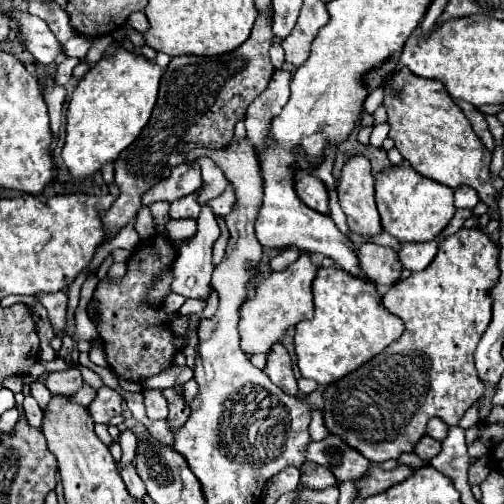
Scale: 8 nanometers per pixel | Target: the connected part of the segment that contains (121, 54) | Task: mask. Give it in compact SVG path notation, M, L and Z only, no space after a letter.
M118 49L114 57L100 59L76 85L66 111L66 143L62 159L72 177L90 177L130 147L150 119L158 97L162 69L142 55Z

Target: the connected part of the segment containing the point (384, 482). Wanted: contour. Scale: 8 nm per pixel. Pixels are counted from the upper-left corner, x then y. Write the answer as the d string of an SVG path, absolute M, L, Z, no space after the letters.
M400 465L392 471L384 471L380 467L372 469L370 477L366 477L358 483L358 497L370 497L374 493L382 493L382 491L390 489L392 485L408 479L412 473L414 473L414 467L408 467L408 465Z

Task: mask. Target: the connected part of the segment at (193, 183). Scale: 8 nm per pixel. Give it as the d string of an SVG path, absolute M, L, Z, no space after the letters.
M196 161L182 163L182 165L176 165L172 169L168 179L154 185L154 189L150 189L150 193L146 193L146 197L142 197L142 203L144 205L150 205L154 201L172 203L180 197L186 197L186 195L194 193L200 185L202 185L200 165L196 165Z

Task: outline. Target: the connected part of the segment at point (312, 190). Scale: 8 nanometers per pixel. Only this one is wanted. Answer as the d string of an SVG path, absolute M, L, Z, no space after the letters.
M298 169L292 177L294 177L296 195L300 197L300 201L306 203L308 207L328 215L328 191L326 191L324 183L318 177L314 177L302 169Z

